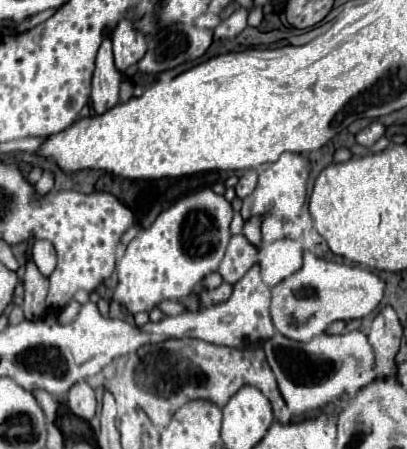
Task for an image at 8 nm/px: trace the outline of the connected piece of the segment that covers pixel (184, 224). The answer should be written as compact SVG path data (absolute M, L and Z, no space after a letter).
M210 188L177 200L128 244L126 254L118 262L118 286L112 300L124 304L130 314L138 314L150 312L160 300L186 298L206 274L218 270L230 240L230 220L230 202Z

